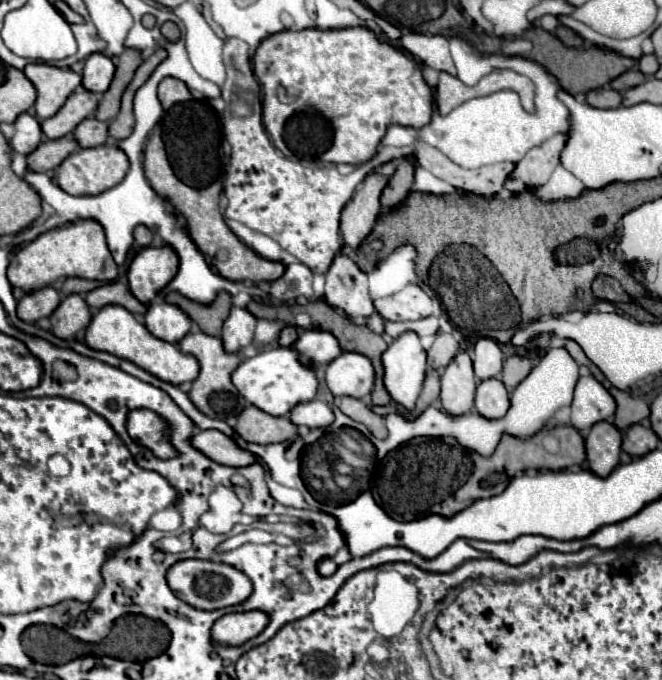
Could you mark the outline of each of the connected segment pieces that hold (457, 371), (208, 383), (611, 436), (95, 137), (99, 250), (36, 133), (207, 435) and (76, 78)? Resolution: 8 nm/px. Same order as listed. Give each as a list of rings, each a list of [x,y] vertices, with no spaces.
[[[460,350],[442,374],[442,408],[452,416],[466,414],[474,406],[474,394],[476,378],[472,358],[466,350]]]
[[[196,332],[196,334],[186,334],[180,342],[178,342],[180,350],[186,354],[192,354],[198,358],[200,362],[200,376],[192,382],[192,390],[190,390],[190,400],[194,402],[194,406],[210,416],[210,418],[218,418],[218,420],[226,420],[228,416],[240,416],[242,410],[246,408],[246,400],[240,396],[238,388],[234,388],[232,384],[232,372],[234,368],[240,364],[240,354],[236,352],[226,352],[224,344],[220,338],[216,336],[206,336],[204,332]]]
[[[598,422],[586,436],[586,454],[590,470],[598,476],[608,476],[620,462],[622,436],[610,422]]]
[[[90,116],[78,124],[78,128],[74,130],[74,138],[82,148],[102,146],[108,140],[108,122]]]
[[[78,220],[44,232],[36,240],[28,242],[22,250],[14,252],[10,258],[8,280],[12,286],[22,288],[24,292],[50,286],[60,276],[78,276],[104,282],[112,282],[118,276],[118,266],[108,250],[104,228],[96,220]]]
[[[24,112],[22,116],[18,116],[18,120],[14,122],[16,126],[16,134],[10,140],[10,146],[14,152],[22,152],[22,154],[30,154],[34,152],[34,148],[42,142],[42,128],[36,116]]]
[[[202,430],[194,434],[192,446],[224,466],[250,466],[258,460],[252,452],[240,448],[232,438],[228,438],[220,430]]]
[[[28,64],[24,74],[38,92],[34,108],[36,116],[40,114],[40,120],[54,116],[66,98],[82,84],[82,76],[78,72],[50,64]]]

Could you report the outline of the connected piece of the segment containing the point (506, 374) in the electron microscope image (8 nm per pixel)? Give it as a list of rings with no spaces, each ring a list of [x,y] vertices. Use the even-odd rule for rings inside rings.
[[[510,356],[504,362],[504,370],[502,370],[502,382],[508,388],[508,392],[512,392],[532,370],[532,362],[524,356]]]

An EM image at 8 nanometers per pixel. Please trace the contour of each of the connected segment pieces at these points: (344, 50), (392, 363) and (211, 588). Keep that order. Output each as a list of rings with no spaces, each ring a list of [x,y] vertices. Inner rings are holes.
[[[356,26],[356,28],[340,28],[340,30],[318,30],[318,28],[306,28],[306,30],[282,30],[278,34],[272,34],[268,36],[256,50],[254,54],[254,74],[258,78],[258,82],[262,84],[262,90],[264,90],[264,102],[262,102],[262,108],[264,108],[264,114],[262,114],[262,120],[264,120],[264,126],[266,126],[266,132],[270,134],[270,140],[274,142],[274,146],[286,156],[286,158],[298,158],[298,160],[322,160],[322,162],[334,162],[334,164],[340,164],[340,162],[346,162],[346,164],[360,164],[360,162],[366,162],[370,160],[374,154],[376,154],[376,146],[380,144],[382,136],[386,134],[386,128],[390,124],[402,124],[402,126],[414,126],[414,128],[420,128],[420,126],[426,126],[430,122],[430,116],[432,116],[432,106],[434,106],[434,92],[432,88],[426,84],[424,76],[422,76],[422,66],[412,58],[408,56],[404,50],[388,44],[388,42],[382,42],[370,28],[366,26]],[[282,84],[288,88],[290,94],[298,94],[298,100],[292,102],[292,104],[280,104],[278,98],[276,98],[276,86]]]
[[[416,332],[400,334],[382,354],[384,386],[396,404],[412,410],[426,372],[426,350]]]
[[[182,560],[176,562],[168,570],[168,586],[172,592],[184,600],[186,604],[198,608],[198,610],[220,610],[228,606],[242,604],[244,600],[250,598],[252,594],[252,582],[246,574],[242,574],[238,568],[230,564],[220,564],[220,562],[208,562],[208,560]]]

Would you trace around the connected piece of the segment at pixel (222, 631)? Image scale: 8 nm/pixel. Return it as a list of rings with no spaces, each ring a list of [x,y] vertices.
[[[236,612],[236,614],[226,614],[216,624],[212,626],[212,638],[218,644],[228,644],[228,646],[238,646],[244,644],[246,640],[258,636],[270,618],[266,612]]]

